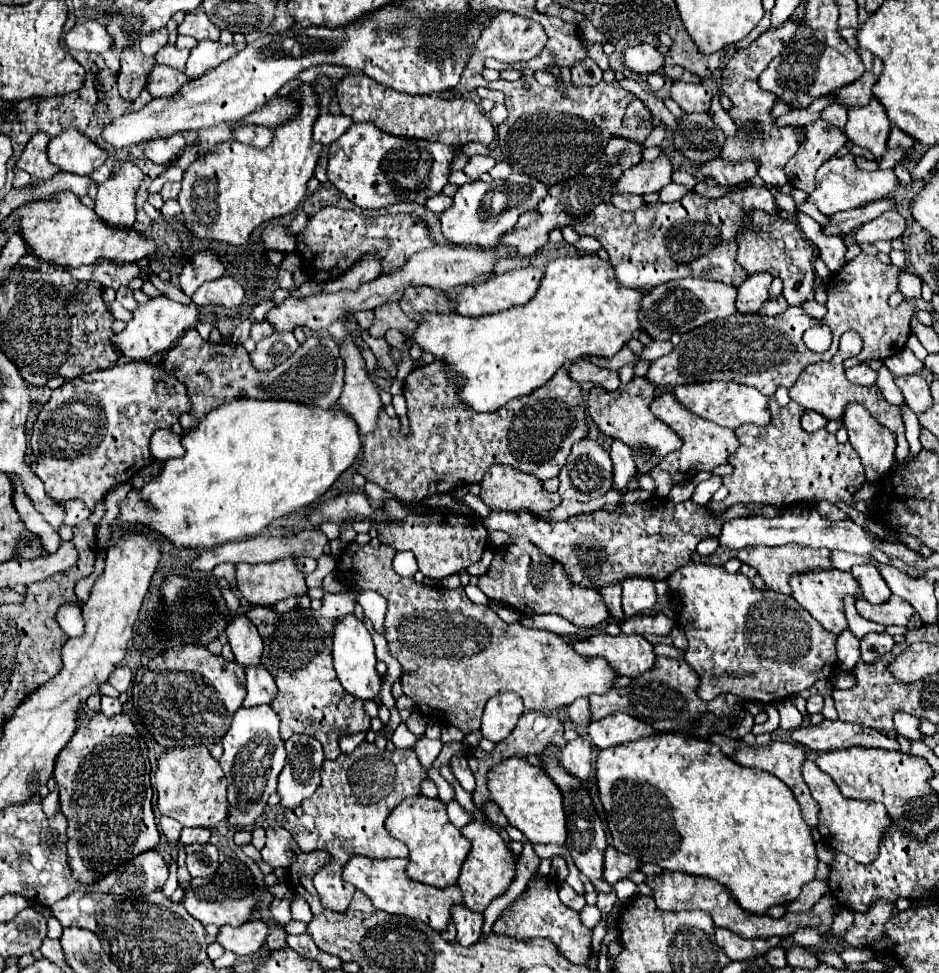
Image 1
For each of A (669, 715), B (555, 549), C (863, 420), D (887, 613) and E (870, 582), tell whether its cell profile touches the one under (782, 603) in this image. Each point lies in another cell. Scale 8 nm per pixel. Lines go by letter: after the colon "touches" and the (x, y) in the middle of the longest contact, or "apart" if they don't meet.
A: touches (699, 685)
B: touches (677, 568)
C: apart
D: apart
E: apart

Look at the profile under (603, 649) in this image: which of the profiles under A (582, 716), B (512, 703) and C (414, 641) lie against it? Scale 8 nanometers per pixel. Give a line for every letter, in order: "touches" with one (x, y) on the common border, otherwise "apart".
A: apart
B: apart
C: touches (595, 656)

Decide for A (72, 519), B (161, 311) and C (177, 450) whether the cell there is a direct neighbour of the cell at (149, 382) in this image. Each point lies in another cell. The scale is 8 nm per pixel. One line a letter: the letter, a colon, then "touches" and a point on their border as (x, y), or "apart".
A: touches (81, 500)
B: touches (135, 361)
C: touches (150, 438)

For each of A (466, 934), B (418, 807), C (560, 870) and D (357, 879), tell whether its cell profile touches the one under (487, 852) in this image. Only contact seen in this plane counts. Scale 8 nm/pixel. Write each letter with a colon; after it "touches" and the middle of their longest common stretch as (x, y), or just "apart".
A: touches (471, 909)
B: touches (467, 853)
C: apart
D: touches (461, 892)

